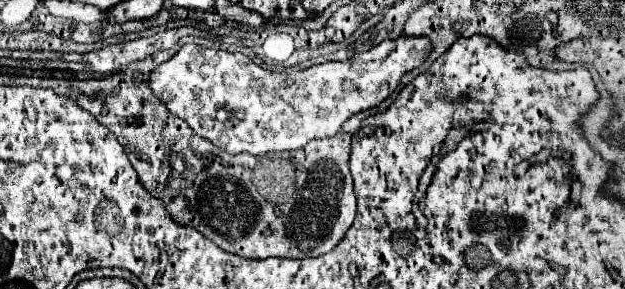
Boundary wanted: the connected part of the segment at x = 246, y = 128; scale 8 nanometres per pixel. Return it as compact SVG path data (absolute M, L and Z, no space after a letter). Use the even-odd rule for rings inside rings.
M401 35L393 41L381 41L377 47L357 53L347 61L329 61L297 73L275 73L261 69L243 53L205 49L189 43L183 45L169 61L161 63L151 73L149 83L153 83L155 95L167 105L167 109L183 121L189 121L189 127L197 135L229 153L263 155L267 151L293 151L313 139L333 137L353 113L377 107L383 99L387 99L397 89L405 73L427 61L431 49L433 47L427 37Z

